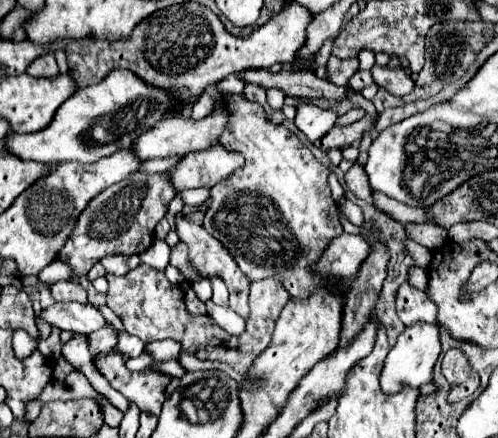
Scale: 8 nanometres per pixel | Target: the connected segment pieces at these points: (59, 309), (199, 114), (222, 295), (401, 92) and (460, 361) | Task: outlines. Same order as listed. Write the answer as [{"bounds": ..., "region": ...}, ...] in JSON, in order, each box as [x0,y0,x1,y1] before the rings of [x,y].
[{"bounds":[41,302,107,334],"region":[[[57,302],[41,312],[41,318],[47,320],[53,326],[59,326],[61,330],[69,332],[81,332],[91,334],[99,328],[103,328],[107,322],[101,316],[99,308],[91,302]]]},{"bounds":[191,92,215,120],"region":[[[203,92],[195,101],[192,107],[191,118],[198,120],[210,114],[213,110],[215,101],[207,93]]]},{"bounds":[209,276,229,304],"region":[[[211,276],[209,282],[211,282],[211,286],[213,286],[213,302],[215,302],[215,304],[227,304],[229,292],[227,292],[227,286],[225,286],[225,282],[221,280],[221,276]]]},{"bounds":[371,66,415,98],"region":[[[373,66],[371,74],[373,74],[373,80],[377,86],[385,88],[389,94],[393,94],[397,98],[411,94],[411,90],[415,86],[411,76],[407,76],[403,70],[389,70],[387,66]]]},{"bounds":[443,348,479,402],"region":[[[457,348],[445,352],[443,374],[451,384],[451,394],[449,394],[451,402],[463,400],[479,388],[479,374],[473,368],[469,368],[469,360]]]}]

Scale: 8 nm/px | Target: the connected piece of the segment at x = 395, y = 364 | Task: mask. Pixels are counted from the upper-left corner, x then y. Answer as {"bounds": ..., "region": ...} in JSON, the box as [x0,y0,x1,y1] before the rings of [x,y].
{"bounds":[381,322,441,396],"region":[[[419,322],[419,326],[409,326],[405,332],[397,338],[395,346],[389,350],[385,368],[381,372],[381,388],[387,396],[399,394],[403,388],[415,388],[419,390],[423,384],[433,382],[433,366],[439,358],[441,344],[439,344],[439,330],[437,326],[429,326]]]}

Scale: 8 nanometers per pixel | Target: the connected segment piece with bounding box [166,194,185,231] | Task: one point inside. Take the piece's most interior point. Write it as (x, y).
(176, 205)

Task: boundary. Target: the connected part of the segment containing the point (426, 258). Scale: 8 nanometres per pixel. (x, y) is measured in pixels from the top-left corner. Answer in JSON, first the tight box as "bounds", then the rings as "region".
{"bounds":[404,239,432,269],"region":[[[410,239],[405,240],[404,247],[407,253],[415,260],[417,266],[424,269],[429,267],[432,260],[432,252],[429,249]]]}

